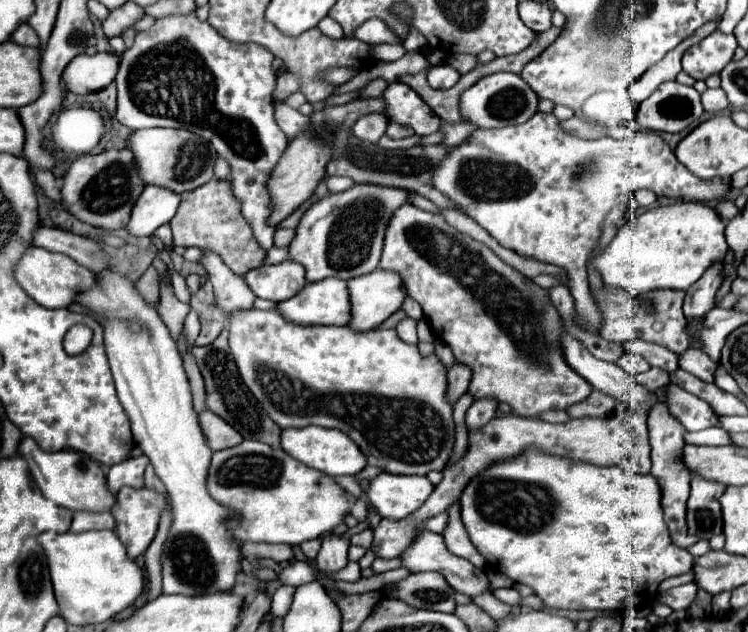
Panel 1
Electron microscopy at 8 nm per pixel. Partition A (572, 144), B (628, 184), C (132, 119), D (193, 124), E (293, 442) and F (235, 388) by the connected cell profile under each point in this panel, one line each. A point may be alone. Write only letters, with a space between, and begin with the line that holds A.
A B
C D
E
F

